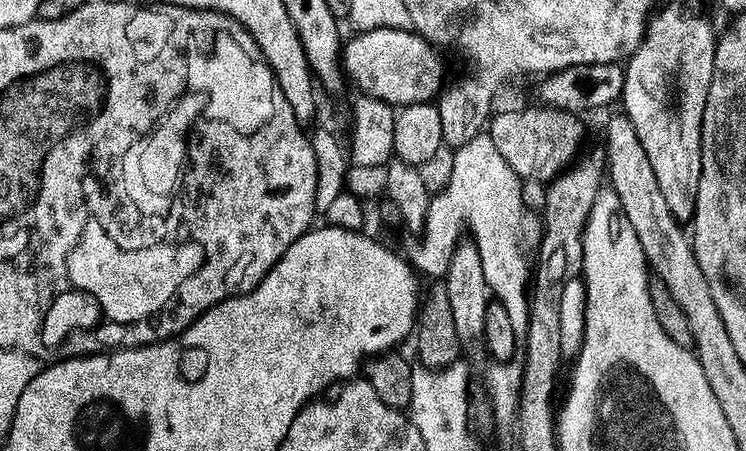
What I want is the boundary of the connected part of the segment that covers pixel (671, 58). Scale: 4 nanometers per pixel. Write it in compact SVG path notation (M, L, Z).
M680 4L659 12L651 17L644 41L626 61L622 112L634 124L670 214L679 222L688 222L696 214L698 178L702 174L702 114L714 74L718 32L706 17Z

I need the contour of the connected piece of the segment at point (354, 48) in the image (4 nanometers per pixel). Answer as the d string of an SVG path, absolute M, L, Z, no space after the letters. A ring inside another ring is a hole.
M369 28L355 33L352 41L342 48L342 63L344 74L349 81L357 84L359 91L368 96L380 99L393 106L432 102L439 97L445 87L444 60L441 49L430 41L419 36L415 30L408 28Z

